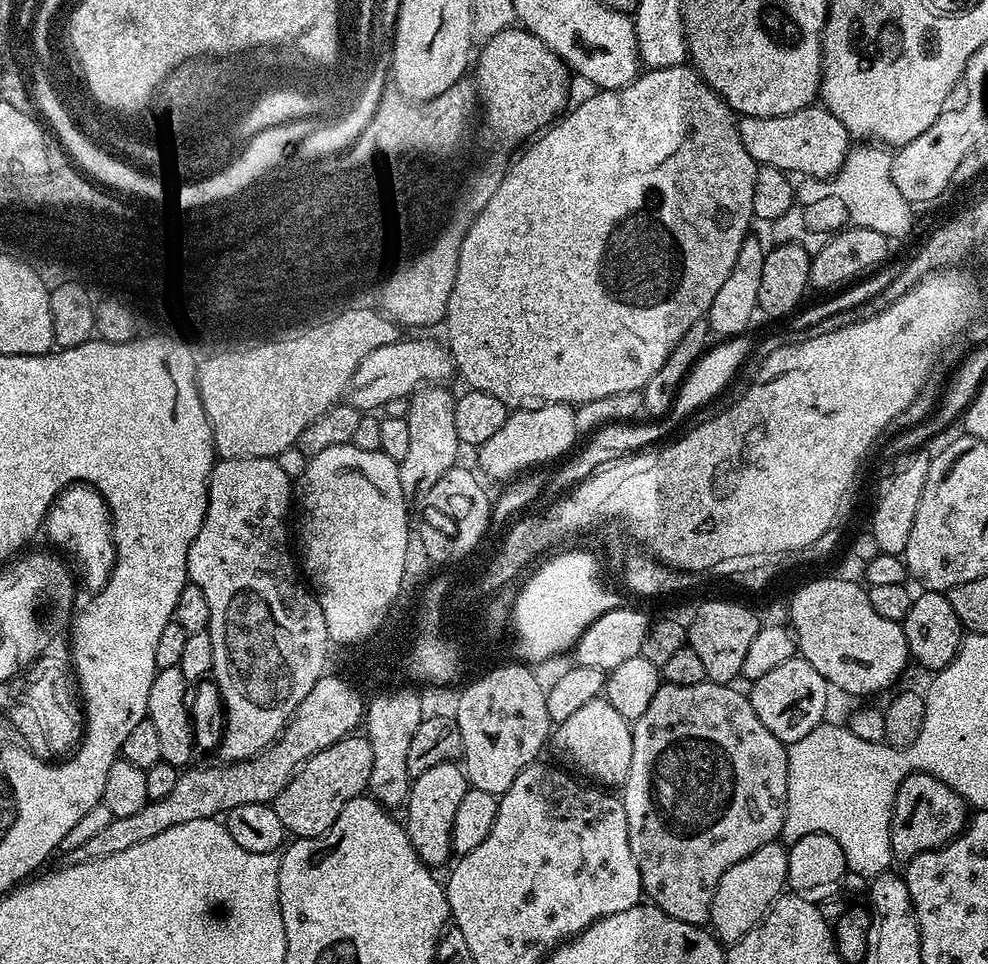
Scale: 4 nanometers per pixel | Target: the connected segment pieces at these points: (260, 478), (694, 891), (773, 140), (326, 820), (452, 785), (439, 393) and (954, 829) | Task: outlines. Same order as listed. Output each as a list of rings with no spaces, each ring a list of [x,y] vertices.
[[[243,456],[233,460],[217,459],[212,466],[212,476],[208,479],[206,518],[202,522],[202,530],[198,530],[198,538],[194,538],[194,542],[190,546],[188,555],[188,579],[198,586],[198,590],[202,590],[202,594],[206,594],[206,602],[210,602],[208,633],[214,642],[214,662],[211,675],[219,679],[220,685],[224,689],[224,696],[228,696],[228,744],[224,744],[224,756],[232,756],[236,761],[248,760],[251,756],[256,756],[265,748],[269,748],[280,737],[284,727],[288,725],[288,719],[294,714],[294,710],[298,710],[302,698],[306,698],[306,694],[310,694],[314,682],[318,682],[326,672],[324,663],[328,660],[328,648],[330,649],[330,641],[326,634],[326,618],[322,618],[322,606],[306,587],[305,581],[298,571],[293,549],[292,552],[288,549],[288,507],[291,504],[293,507],[293,477],[284,473],[282,466],[278,466],[273,457]]]
[[[664,682],[661,683],[658,694],[654,694],[654,702],[650,702],[646,714],[642,714],[642,718],[632,724],[630,774],[622,785],[622,799],[630,834],[630,850],[634,853],[634,862],[638,862],[638,874],[644,887],[643,895],[657,908],[670,914],[670,918],[704,926],[709,923],[711,900],[722,874],[760,846],[775,841],[784,831],[784,811],[788,808],[788,749],[781,740],[774,738],[774,734],[770,734],[770,730],[766,730],[766,726],[762,726],[762,718],[754,714],[754,706],[748,701],[747,695],[743,691],[740,693],[736,686],[711,682],[678,686]]]
[[[809,106],[774,118],[740,116],[738,123],[742,146],[746,146],[746,154],[754,158],[757,166],[774,166],[789,174],[797,172],[800,178],[826,180],[835,176],[850,151],[846,126],[823,106]]]
[[[363,734],[344,736],[334,742],[334,746],[318,750],[314,758],[310,758],[293,774],[290,782],[286,782],[286,786],[278,794],[278,798],[271,803],[285,833],[299,838],[317,836],[330,830],[338,814],[342,814],[342,806],[368,792],[370,765],[373,760],[374,753],[370,750],[370,742]]]
[[[456,762],[430,766],[430,770],[426,770],[411,781],[406,801],[406,809],[408,808],[406,827],[410,842],[423,864],[437,866],[436,864],[449,863],[448,856],[453,855],[454,814],[458,814],[458,802],[462,802],[462,794],[466,794],[469,787],[463,767]]]
[[[421,386],[412,393],[409,399],[409,414],[407,418],[410,428],[410,446],[406,458],[399,460],[400,481],[405,497],[412,498],[423,493],[438,482],[446,470],[457,467],[462,451],[458,438],[458,430],[454,430],[454,406],[456,405],[453,393],[443,392],[440,386]]]
[[[916,772],[907,776],[898,786],[896,805],[892,811],[892,854],[897,861],[907,862],[918,854],[940,848],[964,831],[970,819],[969,805],[946,782],[934,778],[929,772]]]

